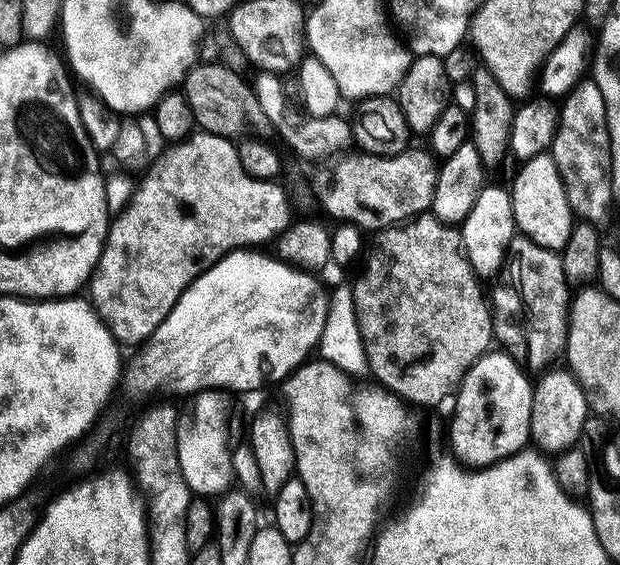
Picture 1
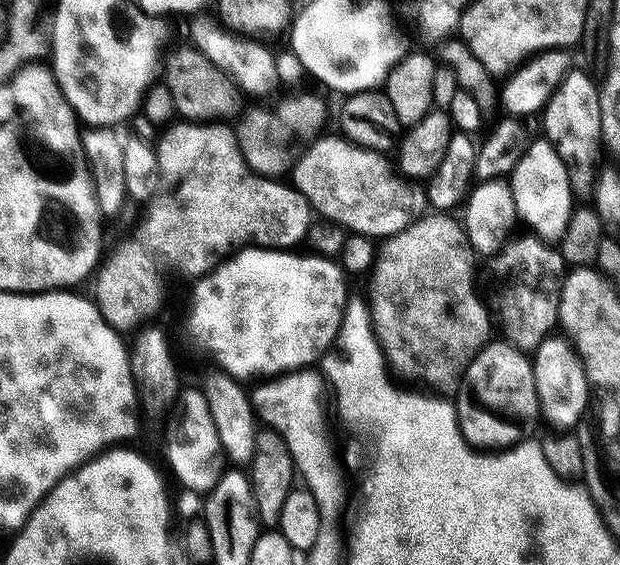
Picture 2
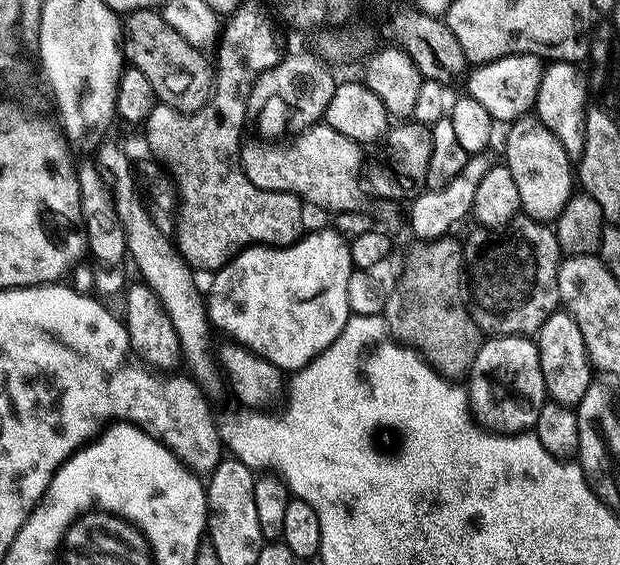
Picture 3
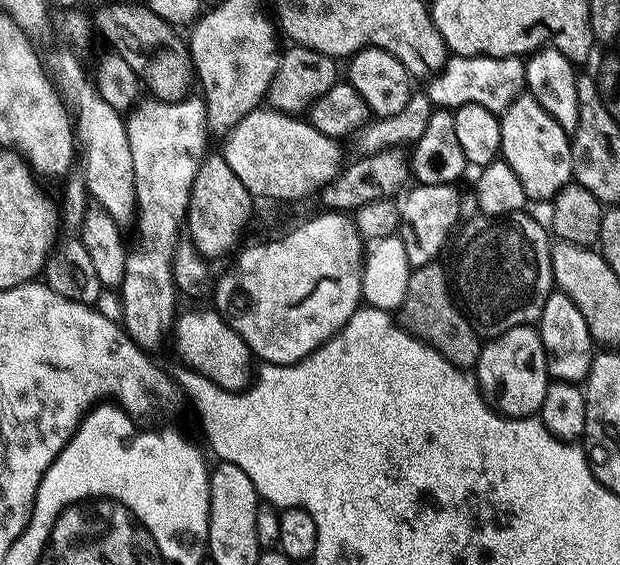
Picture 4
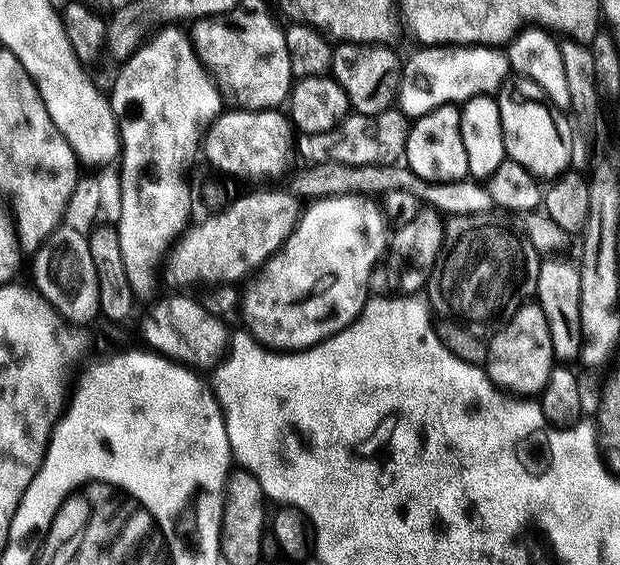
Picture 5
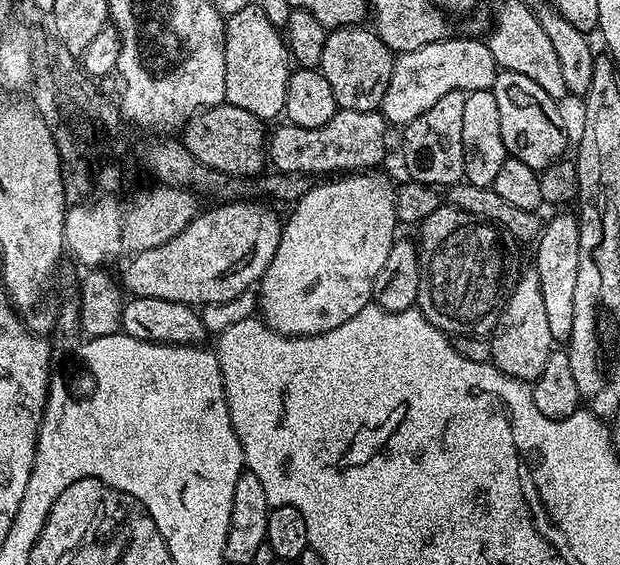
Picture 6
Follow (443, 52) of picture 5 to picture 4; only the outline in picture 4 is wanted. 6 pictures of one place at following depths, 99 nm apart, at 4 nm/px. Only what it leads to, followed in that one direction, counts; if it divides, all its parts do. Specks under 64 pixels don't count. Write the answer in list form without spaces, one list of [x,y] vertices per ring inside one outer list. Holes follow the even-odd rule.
[[[452,56],[427,84],[426,95],[436,108],[455,110],[464,104],[477,104],[499,114],[506,111],[510,102],[525,91],[524,60],[518,56]]]

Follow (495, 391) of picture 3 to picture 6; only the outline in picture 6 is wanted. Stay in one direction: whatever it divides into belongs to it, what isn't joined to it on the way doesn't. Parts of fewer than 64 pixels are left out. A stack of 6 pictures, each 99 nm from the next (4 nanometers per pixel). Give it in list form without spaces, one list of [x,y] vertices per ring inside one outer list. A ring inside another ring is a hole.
[[[535,270],[521,271],[520,281],[514,286],[492,334],[491,363],[510,378],[536,381],[546,366],[546,358],[554,350],[554,341],[546,319],[546,306],[542,303],[542,286]]]

